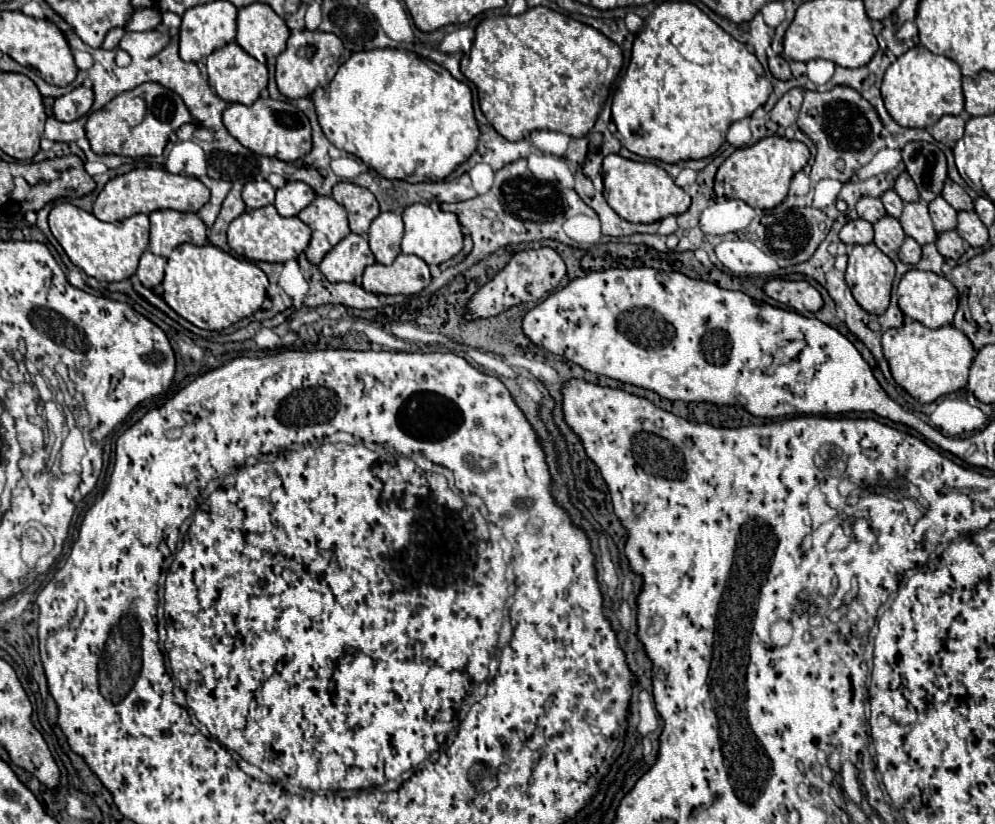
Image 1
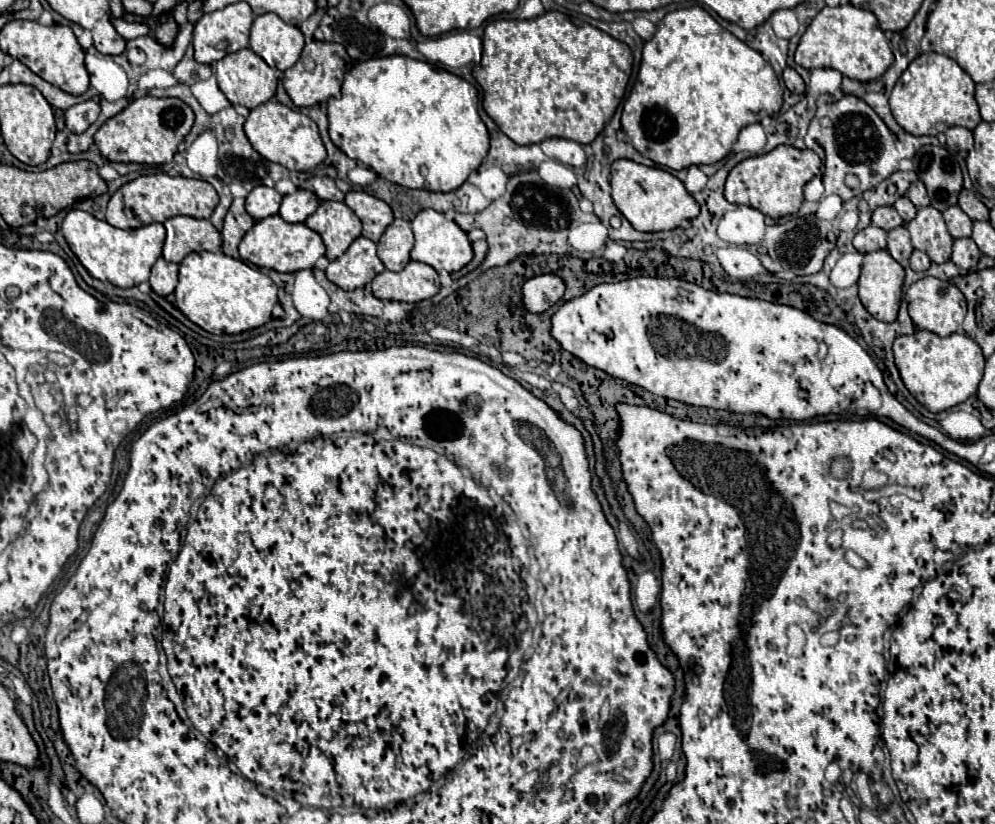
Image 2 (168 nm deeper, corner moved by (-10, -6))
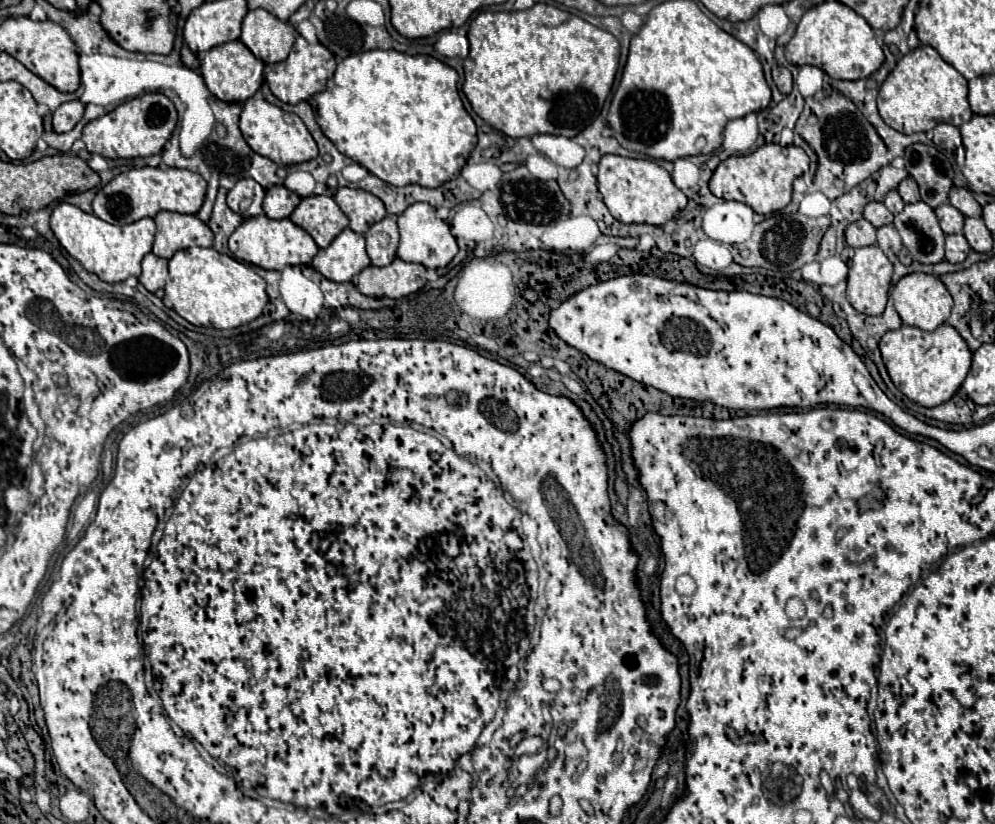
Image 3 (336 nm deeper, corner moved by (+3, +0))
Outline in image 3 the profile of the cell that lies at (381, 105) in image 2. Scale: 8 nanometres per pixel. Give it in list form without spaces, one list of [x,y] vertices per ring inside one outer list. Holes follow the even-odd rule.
[[[374,49],[374,51],[364,51],[364,53],[358,53],[358,55],[350,55],[342,63],[338,63],[334,77],[328,81],[326,91],[318,93],[314,97],[314,103],[316,103],[316,121],[322,129],[322,133],[336,145],[336,149],[340,153],[344,153],[346,157],[350,157],[352,161],[366,167],[372,175],[376,175],[382,181],[392,183],[392,185],[412,185],[412,183],[416,183],[416,185],[422,185],[422,187],[438,187],[446,181],[452,181],[460,175],[460,169],[464,167],[464,163],[468,161],[472,149],[476,147],[476,125],[474,125],[472,117],[466,113],[466,109],[462,105],[462,99],[458,95],[458,73],[452,67],[448,67],[446,63],[442,63],[440,59],[430,57],[430,55],[412,57],[412,55],[394,51],[394,49],[388,49],[388,51]]]

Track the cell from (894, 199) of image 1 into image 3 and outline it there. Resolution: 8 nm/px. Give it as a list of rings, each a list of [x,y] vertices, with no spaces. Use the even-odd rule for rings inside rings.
[[[890,191],[886,197],[884,197],[884,205],[892,211],[892,213],[900,213],[904,209],[904,201],[902,197],[898,195],[898,191]]]

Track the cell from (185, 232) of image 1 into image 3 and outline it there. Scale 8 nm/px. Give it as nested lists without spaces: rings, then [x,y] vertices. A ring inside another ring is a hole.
[[[160,211],[156,217],[156,241],[152,253],[170,259],[176,251],[188,247],[212,247],[214,233],[196,215],[182,215],[174,211]]]

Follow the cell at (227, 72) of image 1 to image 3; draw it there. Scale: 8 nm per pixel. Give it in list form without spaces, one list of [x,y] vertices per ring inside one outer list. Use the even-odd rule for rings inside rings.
[[[230,41],[218,47],[212,47],[210,51],[206,51],[200,65],[200,73],[204,77],[208,91],[214,97],[228,103],[246,101],[248,97],[252,97],[262,85],[262,71],[264,71],[264,63],[260,59],[254,59],[252,51],[242,41]]]

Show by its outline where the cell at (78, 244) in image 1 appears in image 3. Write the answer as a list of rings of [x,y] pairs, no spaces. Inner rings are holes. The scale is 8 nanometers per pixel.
[[[58,203],[54,207],[50,217],[50,229],[54,231],[60,245],[74,259],[78,259],[88,273],[98,275],[106,283],[120,283],[126,281],[130,275],[140,277],[140,263],[144,255],[152,251],[156,233],[154,219],[150,217],[144,217],[130,225],[110,225],[70,203]]]

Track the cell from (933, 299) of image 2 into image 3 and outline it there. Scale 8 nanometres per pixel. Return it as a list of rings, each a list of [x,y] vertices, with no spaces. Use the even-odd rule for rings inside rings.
[[[910,273],[902,277],[892,289],[892,299],[905,325],[918,327],[922,331],[934,331],[936,327],[940,327],[950,317],[950,309],[952,309],[952,297],[944,287],[944,283],[938,277],[926,275],[926,273]]]

